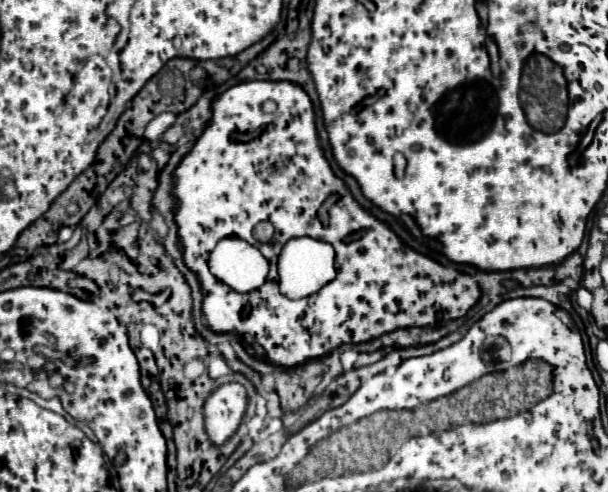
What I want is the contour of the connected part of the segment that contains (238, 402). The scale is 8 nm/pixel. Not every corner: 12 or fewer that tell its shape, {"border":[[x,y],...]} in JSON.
{"border":[[216,389],[204,403],[206,431],[222,445],[240,425],[246,391]]}

